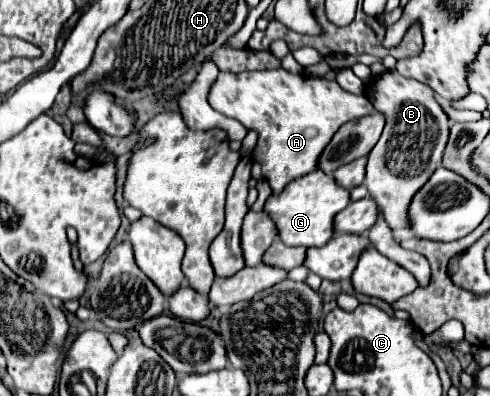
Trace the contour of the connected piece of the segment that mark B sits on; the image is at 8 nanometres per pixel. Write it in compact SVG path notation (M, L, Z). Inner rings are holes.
M386 71L372 77L372 81L366 85L366 97L374 109L384 115L386 125L382 137L368 153L364 185L368 187L368 193L376 201L378 209L384 213L388 225L392 229L402 229L408 227L406 209L412 193L416 193L416 189L428 181L442 159L450 135L448 115L442 111L436 101L436 93L428 85L402 77L398 71Z

